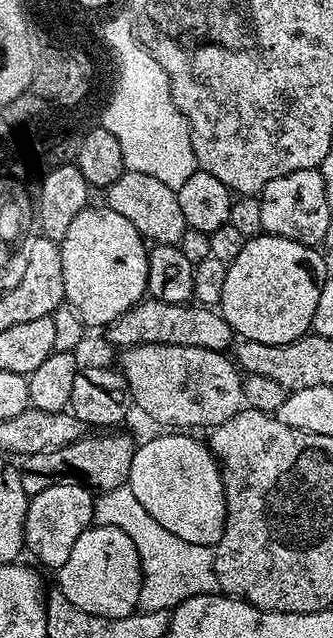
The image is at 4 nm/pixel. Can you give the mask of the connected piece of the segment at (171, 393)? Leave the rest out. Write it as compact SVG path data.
M132 345L119 355L118 369L129 385L135 408L164 425L160 427L187 427L192 431L199 425L215 427L245 408L241 370L224 353L206 347Z

